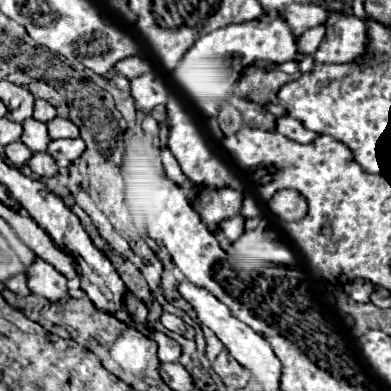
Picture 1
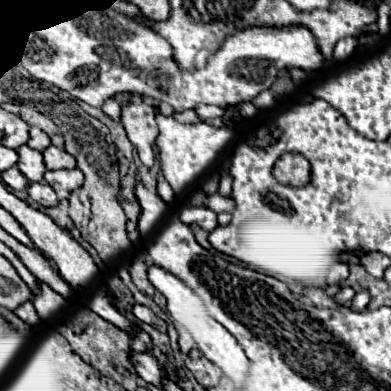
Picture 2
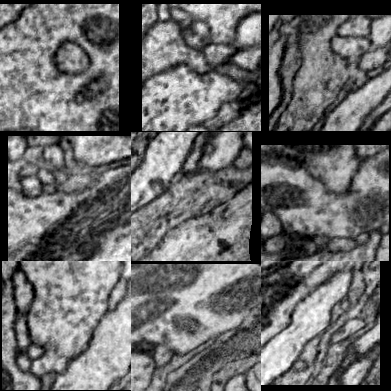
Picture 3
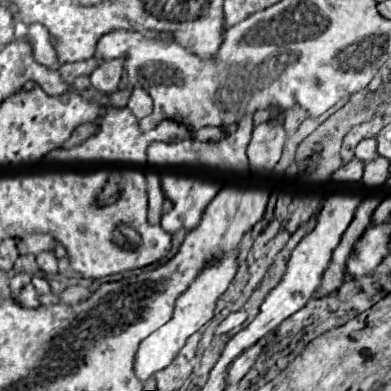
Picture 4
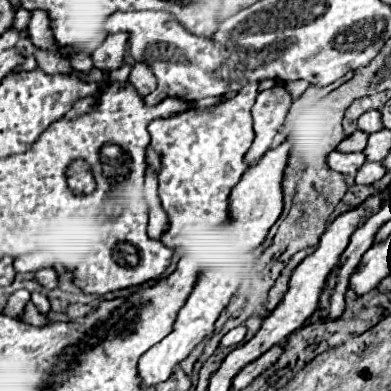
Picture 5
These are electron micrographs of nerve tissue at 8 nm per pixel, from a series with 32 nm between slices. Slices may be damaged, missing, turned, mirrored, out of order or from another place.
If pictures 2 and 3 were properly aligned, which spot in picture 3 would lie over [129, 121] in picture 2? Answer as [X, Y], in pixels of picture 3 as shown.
[144, 370]

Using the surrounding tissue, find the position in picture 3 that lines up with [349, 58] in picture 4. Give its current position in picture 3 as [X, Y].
[220, 302]

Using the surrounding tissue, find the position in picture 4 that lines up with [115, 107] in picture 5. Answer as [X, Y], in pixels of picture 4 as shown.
[114, 130]

